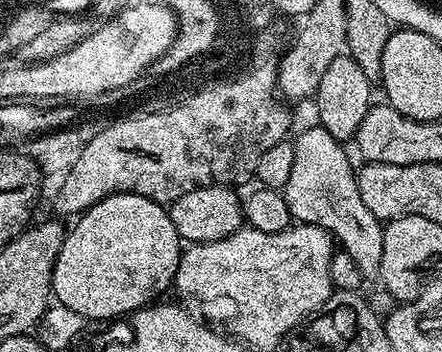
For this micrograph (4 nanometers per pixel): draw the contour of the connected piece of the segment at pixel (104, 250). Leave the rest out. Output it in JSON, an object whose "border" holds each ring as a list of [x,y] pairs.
{"border":[[[114,192],[98,204],[92,204],[72,224],[65,233],[65,241],[53,267],[51,289],[52,299],[67,306],[67,310],[75,310],[75,314],[87,322],[113,320],[116,316],[128,317],[138,308],[164,297],[161,295],[174,287],[183,241],[175,230],[175,222],[171,222],[166,205],[157,204],[151,198],[143,198],[134,192]]]}

